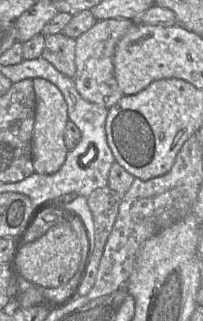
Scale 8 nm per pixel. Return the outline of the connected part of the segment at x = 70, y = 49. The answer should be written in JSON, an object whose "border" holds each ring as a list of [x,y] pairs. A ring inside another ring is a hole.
{"border":[[[62,32],[47,35],[42,57],[54,65],[57,70],[74,79],[76,73],[75,47],[76,39]]]}

